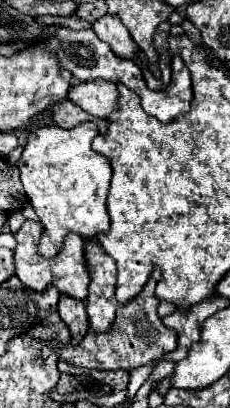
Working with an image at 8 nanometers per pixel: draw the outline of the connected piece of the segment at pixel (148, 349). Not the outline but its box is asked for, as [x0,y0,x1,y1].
[59,269,177,371]

